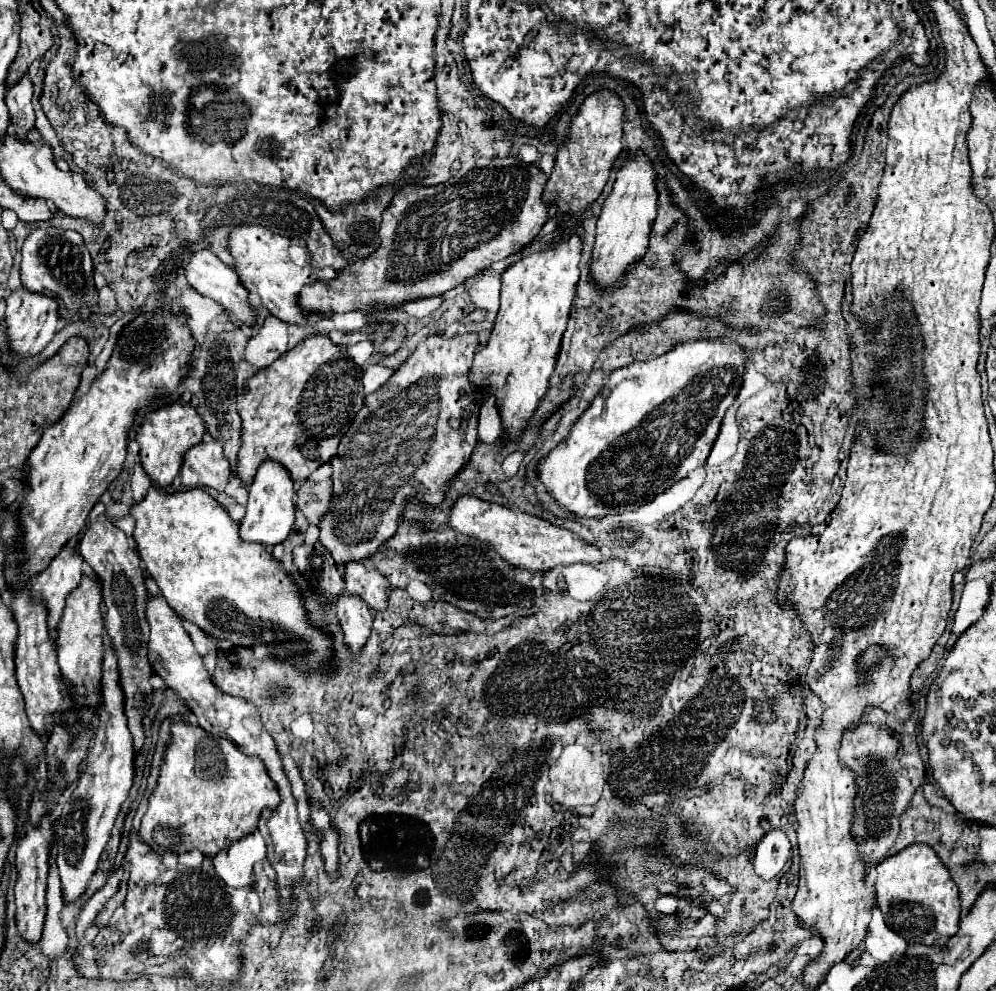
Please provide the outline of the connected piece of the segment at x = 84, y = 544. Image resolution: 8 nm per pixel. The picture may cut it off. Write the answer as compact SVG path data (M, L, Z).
M100 515L94 525L82 533L82 541L78 545L84 561L94 569L102 583L102 595L106 605L106 633L118 653L118 665L120 665L120 681L126 695L124 713L128 717L128 727L134 737L134 749L140 751L144 743L144 731L142 731L142 717L146 715L152 699L152 687L150 687L150 675L152 665L146 661L146 641L148 641L148 625L146 625L146 601L148 591L144 585L144 569L136 555L136 551L130 547L128 537L116 529L106 515Z

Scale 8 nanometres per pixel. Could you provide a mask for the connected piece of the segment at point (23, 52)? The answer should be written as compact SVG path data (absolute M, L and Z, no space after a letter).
M20 7L20 49L12 65L8 67L6 87L12 87L18 79L22 79L30 65L44 57L44 53L52 47L54 37L50 29L40 27L40 15L34 7Z

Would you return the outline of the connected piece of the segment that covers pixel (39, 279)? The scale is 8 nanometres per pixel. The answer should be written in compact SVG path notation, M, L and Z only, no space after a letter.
M56 227L34 229L22 245L20 279L32 293L42 293L58 303L58 313L66 323L88 321L98 307L98 291L92 277L92 257L82 241L82 235Z

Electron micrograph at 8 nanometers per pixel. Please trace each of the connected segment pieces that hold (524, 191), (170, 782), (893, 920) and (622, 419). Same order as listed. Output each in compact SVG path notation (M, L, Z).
M494 157L486 167L472 169L464 179L446 181L436 187L408 185L394 195L390 209L382 217L380 239L382 245L366 261L358 259L336 275L332 281L316 281L302 289L300 305L308 311L322 311L324 315L348 313L354 309L374 309L374 305L402 305L410 297L436 297L464 283L468 277L482 273L494 261L502 261L528 245L548 219L550 205L540 199L544 189L544 175L536 165L524 165L520 157Z
M174 723L174 725L170 727L170 745L168 745L166 755L164 755L164 761L162 761L162 765L160 765L160 777L158 777L156 789L154 789L154 791L150 793L150 797L148 797L148 811L146 811L146 815L142 817L142 823L140 823L140 837L142 837L142 841L148 843L158 855L162 855L162 853L166 853L166 851L178 855L178 853L186 853L186 851L198 849L198 851L204 853L206 857L212 857L212 855L216 855L218 851L226 849L228 845L232 845L234 841L238 841L238 839L246 837L248 833L252 833L252 831L256 829L256 825L258 825L258 817L260 817L262 809L266 809L266 807L268 807L268 809L274 809L274 807L278 805L278 801L280 801L278 789L276 789L274 781L270 779L270 775L268 775L268 771L266 771L266 767L264 767L264 763L262 763L260 757L244 755L234 743L230 743L230 741L226 741L226 739L222 739L222 737L210 737L210 733L206 733L206 731L204 731L202 727L198 727L198 725Z
M910 845L902 849L900 853L886 857L878 867L878 879L876 879L876 891L878 891L878 907L884 913L886 925L896 931L900 937L904 937L908 943L922 943L922 945L944 945L948 937L952 937L958 931L960 921L960 897L958 897L958 885L952 881L950 871L946 865L938 859L934 849L928 845Z
M688 341L666 355L612 371L602 393L574 423L568 441L540 461L538 473L542 483L560 505L578 517L616 515L650 503L658 493L670 489L690 471L706 463L720 433L724 413L740 391L744 365L746 355L736 343Z

